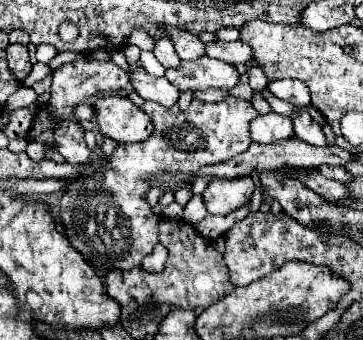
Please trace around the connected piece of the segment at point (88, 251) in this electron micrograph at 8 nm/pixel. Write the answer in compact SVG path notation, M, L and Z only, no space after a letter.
M228 97L220 103L192 99L186 111L180 111L178 103L166 109L144 101L142 111L152 119L152 135L140 143L118 143L114 153L104 157L104 169L70 179L60 199L60 223L70 245L100 277L108 273L108 267L120 271L140 267L142 259L158 243L160 215L146 201L146 193L156 187L152 177L158 177L160 171L170 171L194 179L202 167L222 163L246 151L252 143L248 123L256 117L256 109L244 99Z

